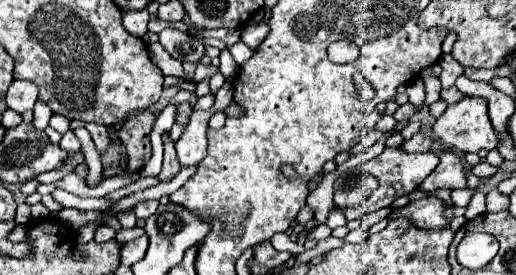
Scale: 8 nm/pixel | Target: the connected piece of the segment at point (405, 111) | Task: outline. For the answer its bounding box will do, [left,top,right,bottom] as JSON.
[394,102,418,122]

